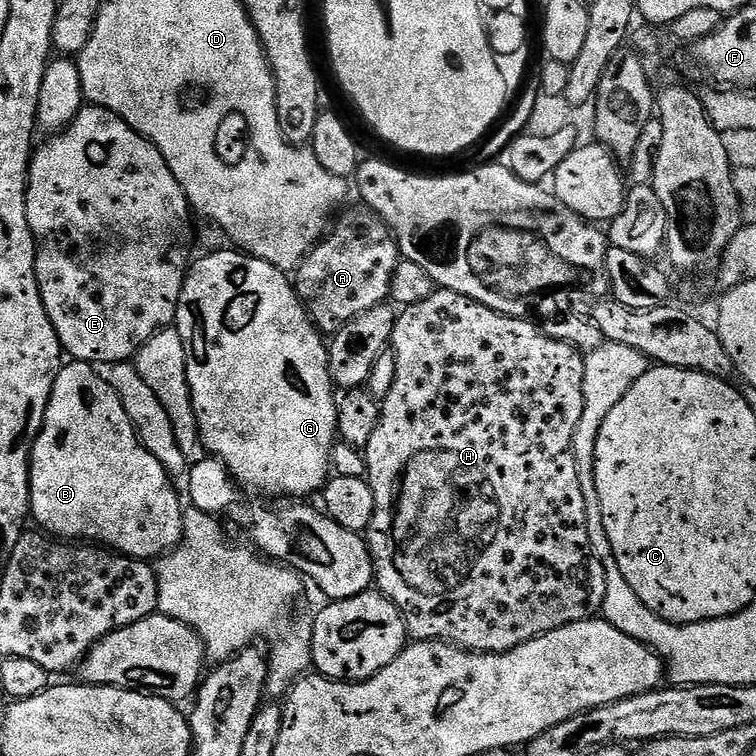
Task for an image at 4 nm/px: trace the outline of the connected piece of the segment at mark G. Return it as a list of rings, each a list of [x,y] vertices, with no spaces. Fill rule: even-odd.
[[[243,250],[232,251],[236,252],[212,252],[209,254],[209,256],[202,257],[200,261],[197,259],[195,263],[189,267],[188,277],[184,279],[184,289],[180,295],[180,305],[176,311],[176,319],[174,321],[175,327],[180,329],[180,331],[184,334],[190,334],[190,332],[192,332],[192,338],[190,334],[190,339],[187,341],[187,350],[190,353],[190,359],[188,361],[188,382],[190,394],[192,395],[193,400],[193,410],[197,414],[197,424],[200,427],[202,443],[207,451],[211,453],[213,457],[215,457],[215,459],[223,460],[229,473],[231,473],[231,475],[235,477],[235,479],[239,481],[241,485],[244,483],[246,487],[253,488],[253,490],[256,492],[265,492],[265,494],[268,496],[288,496],[284,498],[308,498],[308,495],[310,495],[311,492],[319,493],[321,489],[323,489],[324,485],[328,483],[330,473],[332,472],[332,450],[338,443],[338,416],[340,414],[340,410],[338,407],[338,392],[334,387],[334,381],[332,378],[332,369],[328,367],[328,344],[326,343],[325,337],[322,335],[320,329],[317,328],[316,325],[312,323],[312,320],[308,317],[308,311],[304,309],[304,303],[301,302],[299,294],[296,293],[293,281],[289,279],[289,277],[288,280],[286,277],[284,277],[287,276],[285,269],[276,268],[270,262],[259,260],[257,256],[249,256],[248,253]]]

